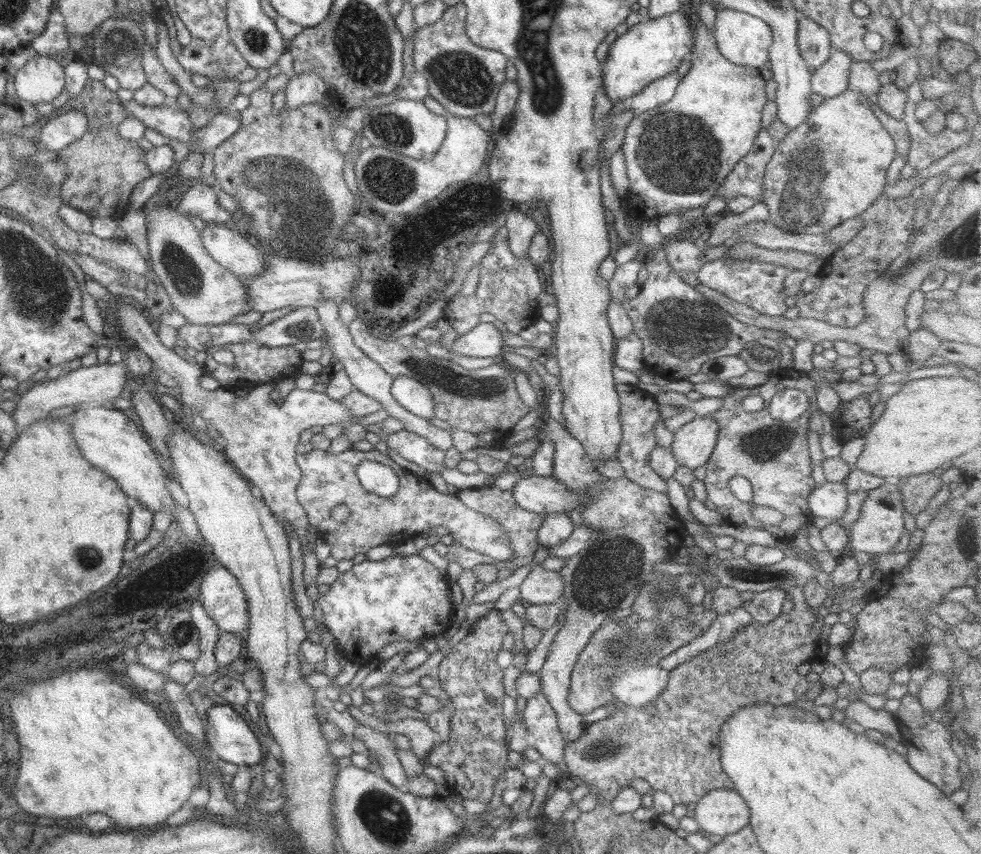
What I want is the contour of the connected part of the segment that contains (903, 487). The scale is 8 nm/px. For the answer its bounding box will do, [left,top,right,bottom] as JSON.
[896,473,940,518]

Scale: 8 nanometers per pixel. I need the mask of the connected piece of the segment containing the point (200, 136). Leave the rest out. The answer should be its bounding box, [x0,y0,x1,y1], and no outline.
[190,112,240,152]

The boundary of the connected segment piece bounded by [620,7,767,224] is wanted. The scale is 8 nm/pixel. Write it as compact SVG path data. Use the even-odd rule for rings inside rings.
M692 7L688 11L687 22L693 30L689 69L678 82L673 97L665 105L659 105L631 119L620 148L629 186L623 197L627 199L625 212L638 224L667 213L685 214L690 208L704 207L737 161L749 152L760 130L761 110L767 103L765 80L759 70L731 64L731 61L723 58L716 47L713 34L699 21L699 16Z

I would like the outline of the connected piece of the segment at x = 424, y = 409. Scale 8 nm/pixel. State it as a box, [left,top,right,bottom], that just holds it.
[390,376,434,420]

